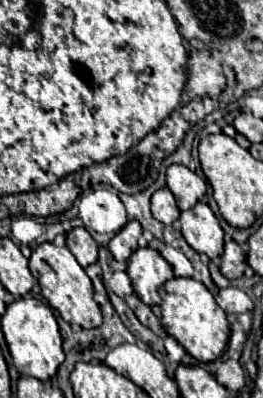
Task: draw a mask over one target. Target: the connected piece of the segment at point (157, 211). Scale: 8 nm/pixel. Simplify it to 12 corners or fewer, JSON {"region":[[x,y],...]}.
{"region":[[166,187],[152,195],[152,215],[164,225],[180,217],[174,195]]}

